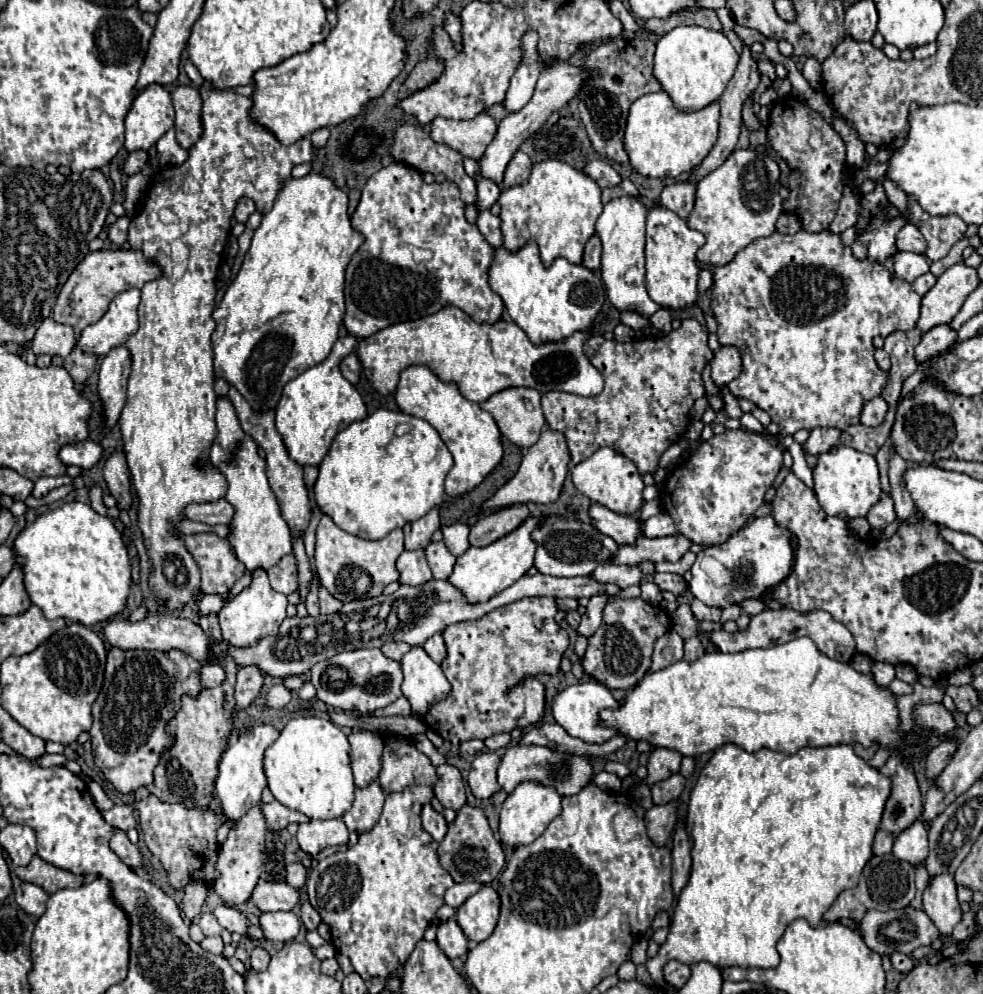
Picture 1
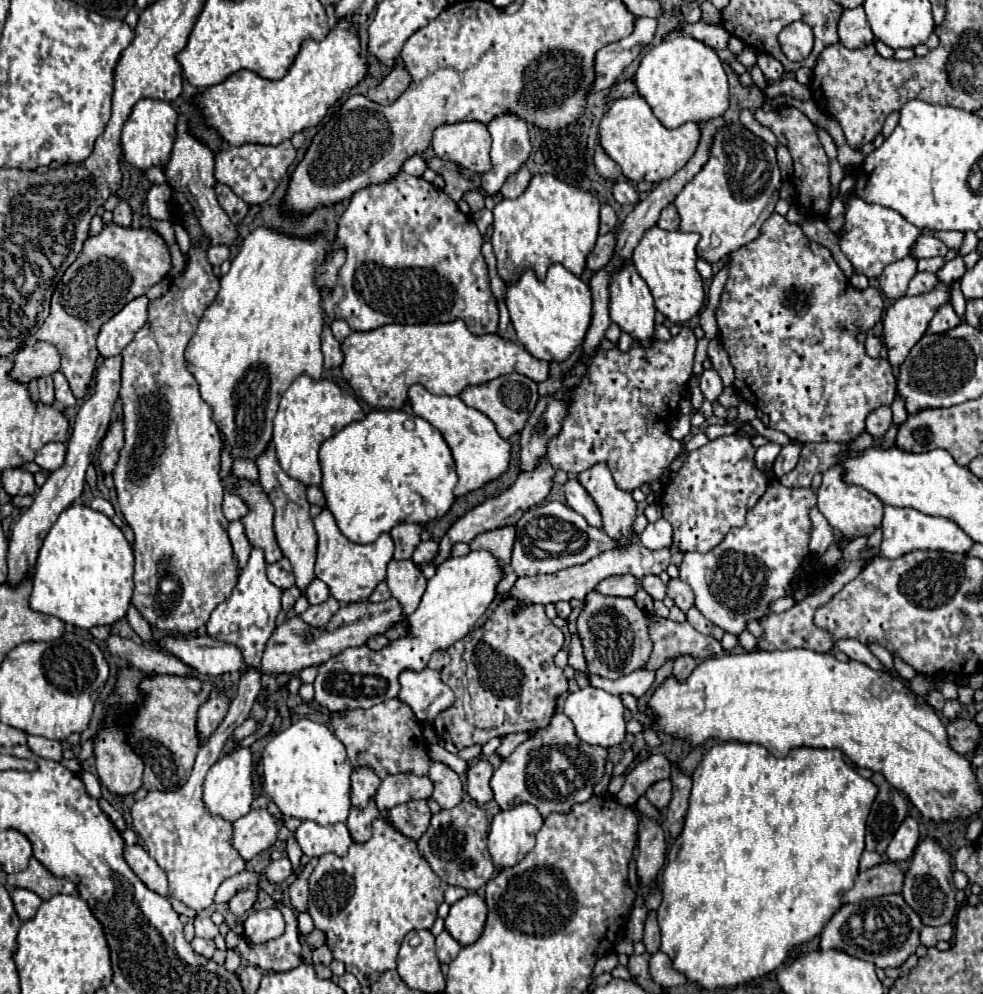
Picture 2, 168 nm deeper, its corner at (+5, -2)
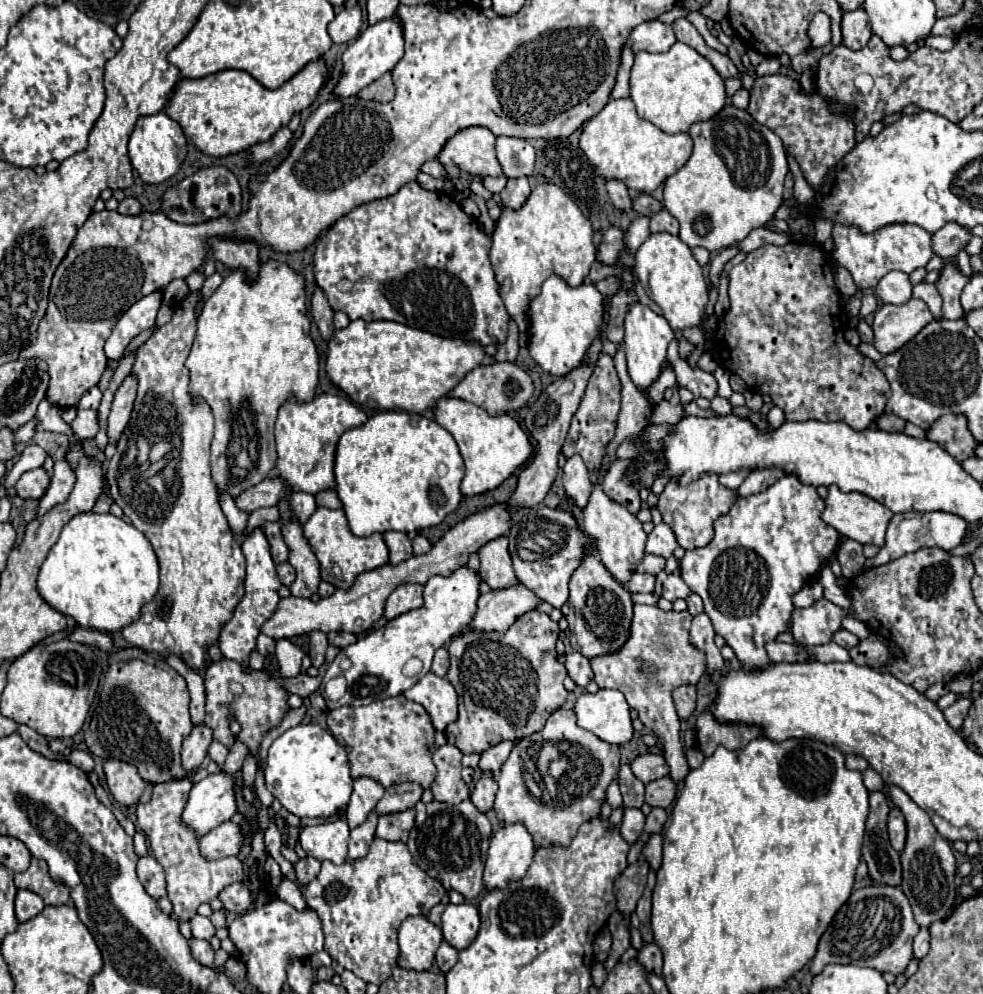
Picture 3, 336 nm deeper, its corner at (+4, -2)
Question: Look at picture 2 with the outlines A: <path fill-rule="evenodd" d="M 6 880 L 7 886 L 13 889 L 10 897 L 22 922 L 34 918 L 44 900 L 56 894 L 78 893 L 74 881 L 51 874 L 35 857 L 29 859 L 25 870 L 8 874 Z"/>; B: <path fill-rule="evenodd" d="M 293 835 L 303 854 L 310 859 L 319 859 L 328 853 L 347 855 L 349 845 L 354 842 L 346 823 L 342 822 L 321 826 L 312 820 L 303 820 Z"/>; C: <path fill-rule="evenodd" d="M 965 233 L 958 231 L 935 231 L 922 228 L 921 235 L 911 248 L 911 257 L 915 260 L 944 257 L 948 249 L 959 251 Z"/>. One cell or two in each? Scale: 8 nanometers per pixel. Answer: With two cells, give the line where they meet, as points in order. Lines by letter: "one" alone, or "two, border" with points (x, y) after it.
A: two, border (12, 888), (24, 887), (31, 889), (43, 901)
B: one
C: two, border (921, 235), (937, 237), (948, 248)

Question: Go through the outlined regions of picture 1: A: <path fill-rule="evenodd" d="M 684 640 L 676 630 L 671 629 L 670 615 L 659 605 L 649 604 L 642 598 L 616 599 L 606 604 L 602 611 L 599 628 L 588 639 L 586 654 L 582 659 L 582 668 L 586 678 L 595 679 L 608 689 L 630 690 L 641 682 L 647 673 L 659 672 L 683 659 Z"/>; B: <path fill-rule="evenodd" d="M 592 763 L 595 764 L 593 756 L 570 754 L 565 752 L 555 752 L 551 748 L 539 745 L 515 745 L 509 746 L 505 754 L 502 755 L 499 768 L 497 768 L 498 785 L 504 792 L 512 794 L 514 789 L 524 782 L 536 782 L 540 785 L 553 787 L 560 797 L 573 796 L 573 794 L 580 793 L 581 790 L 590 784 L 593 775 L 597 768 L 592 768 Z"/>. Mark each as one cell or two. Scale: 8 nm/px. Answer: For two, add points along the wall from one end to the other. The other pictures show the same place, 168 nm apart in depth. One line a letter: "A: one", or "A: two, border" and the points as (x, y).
A: two, border (670, 629), (654, 643), (650, 656), (649, 672)
B: one

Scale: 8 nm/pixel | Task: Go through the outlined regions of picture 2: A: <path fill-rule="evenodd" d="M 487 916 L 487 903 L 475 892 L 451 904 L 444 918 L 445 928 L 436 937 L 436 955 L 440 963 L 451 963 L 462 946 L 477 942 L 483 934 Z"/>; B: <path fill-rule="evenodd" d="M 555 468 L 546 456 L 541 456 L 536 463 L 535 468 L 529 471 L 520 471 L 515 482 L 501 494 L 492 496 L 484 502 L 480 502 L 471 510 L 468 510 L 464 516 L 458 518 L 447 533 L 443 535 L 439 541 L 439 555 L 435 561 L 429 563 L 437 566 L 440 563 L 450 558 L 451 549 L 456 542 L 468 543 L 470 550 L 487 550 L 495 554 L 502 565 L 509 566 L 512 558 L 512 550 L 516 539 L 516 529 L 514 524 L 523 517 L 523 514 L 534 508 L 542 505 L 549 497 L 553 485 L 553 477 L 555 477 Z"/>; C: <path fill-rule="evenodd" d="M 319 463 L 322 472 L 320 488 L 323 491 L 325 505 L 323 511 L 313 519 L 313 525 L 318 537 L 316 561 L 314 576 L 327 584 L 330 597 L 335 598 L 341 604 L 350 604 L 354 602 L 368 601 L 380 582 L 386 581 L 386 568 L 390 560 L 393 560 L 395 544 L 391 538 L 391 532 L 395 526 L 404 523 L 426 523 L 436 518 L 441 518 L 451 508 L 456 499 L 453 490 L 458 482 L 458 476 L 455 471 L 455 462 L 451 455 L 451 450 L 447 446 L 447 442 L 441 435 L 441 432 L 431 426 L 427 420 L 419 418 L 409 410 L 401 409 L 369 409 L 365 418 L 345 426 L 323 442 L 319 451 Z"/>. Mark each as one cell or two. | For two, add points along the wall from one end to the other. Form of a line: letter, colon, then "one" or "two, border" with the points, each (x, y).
A: two, border (443, 929), (446, 929), (462, 945)
B: two, border (513, 525), (502, 525), (484, 530), (477, 534), (470, 543)
C: two, border (324, 507), (332, 515), (338, 529), (356, 543), (370, 543), (381, 533), (387, 533)

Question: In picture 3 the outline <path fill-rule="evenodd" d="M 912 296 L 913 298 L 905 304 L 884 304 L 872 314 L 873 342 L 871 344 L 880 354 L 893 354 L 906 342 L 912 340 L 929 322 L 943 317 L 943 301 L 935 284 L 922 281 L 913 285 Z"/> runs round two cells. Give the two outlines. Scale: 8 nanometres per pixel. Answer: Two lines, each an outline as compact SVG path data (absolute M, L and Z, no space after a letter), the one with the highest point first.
M920 282L913 285L912 296L925 302L930 312L935 319L943 317L943 301L935 284L928 284L927 282Z
M912 298L905 304L884 304L871 316L872 346L880 354L893 354L935 320L925 302Z

